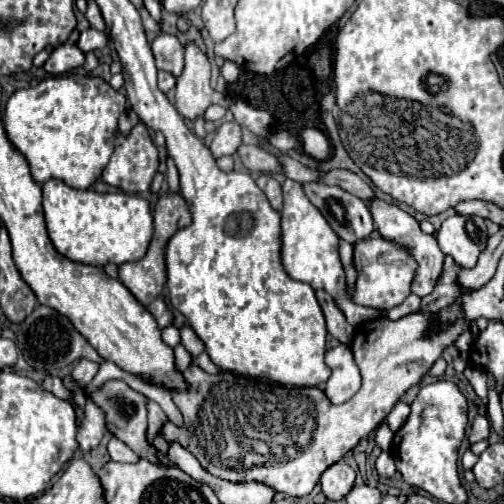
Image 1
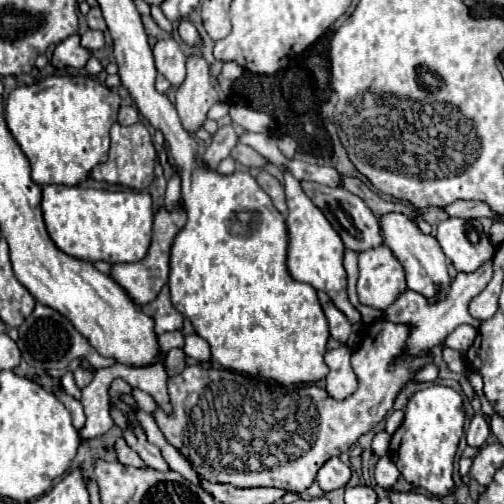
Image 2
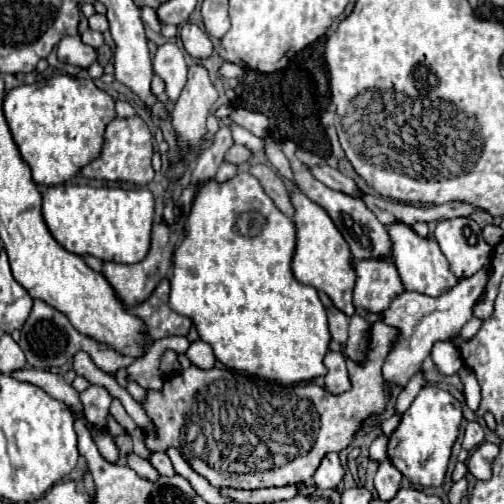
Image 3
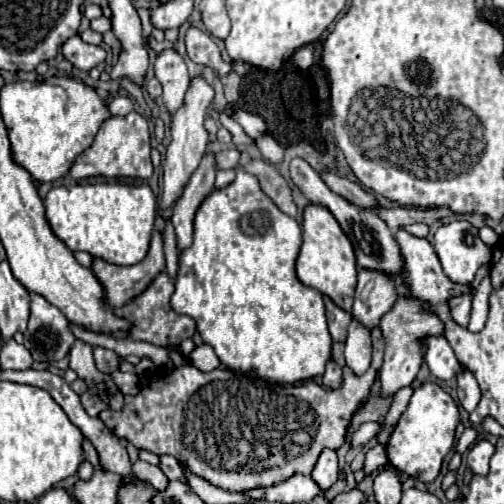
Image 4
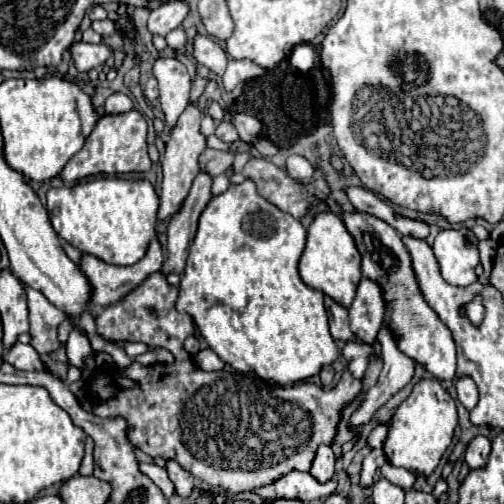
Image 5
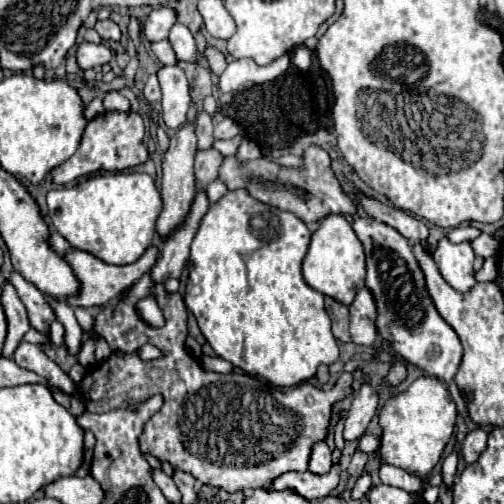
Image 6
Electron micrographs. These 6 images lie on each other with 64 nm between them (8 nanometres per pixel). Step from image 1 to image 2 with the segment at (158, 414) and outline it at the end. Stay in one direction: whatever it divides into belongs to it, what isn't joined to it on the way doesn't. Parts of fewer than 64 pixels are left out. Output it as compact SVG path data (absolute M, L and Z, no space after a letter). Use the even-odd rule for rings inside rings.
M134 390L134 400L138 402L140 410L144 410L144 412L150 414L150 416L154 416L158 404L154 402L154 398L152 398L150 394L146 394L146 392L142 392L142 390Z

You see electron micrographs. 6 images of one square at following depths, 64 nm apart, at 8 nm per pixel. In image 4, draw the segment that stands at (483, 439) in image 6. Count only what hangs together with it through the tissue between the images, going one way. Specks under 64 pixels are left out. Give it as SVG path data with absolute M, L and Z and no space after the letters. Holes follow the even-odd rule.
M478 440L470 450L468 450L468 466L476 476L486 476L488 474L488 462L494 454L494 446L488 440Z

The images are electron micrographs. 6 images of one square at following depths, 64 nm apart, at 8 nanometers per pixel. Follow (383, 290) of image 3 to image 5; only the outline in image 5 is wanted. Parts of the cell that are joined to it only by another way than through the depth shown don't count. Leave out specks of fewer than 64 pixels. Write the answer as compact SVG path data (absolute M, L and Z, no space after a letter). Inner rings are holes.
M362 278L356 298L348 308L348 312L350 312L352 332L364 342L372 344L388 312L388 302L384 300L382 288L374 280Z

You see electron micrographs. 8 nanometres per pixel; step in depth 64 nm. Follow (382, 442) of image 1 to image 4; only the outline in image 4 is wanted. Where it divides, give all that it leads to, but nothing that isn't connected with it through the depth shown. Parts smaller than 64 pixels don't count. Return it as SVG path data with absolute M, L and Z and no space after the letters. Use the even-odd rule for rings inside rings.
M376 444L374 448L368 450L366 454L366 462L364 462L364 470L366 474L370 474L376 468L382 468L388 464L388 456L386 456L386 448L382 444Z

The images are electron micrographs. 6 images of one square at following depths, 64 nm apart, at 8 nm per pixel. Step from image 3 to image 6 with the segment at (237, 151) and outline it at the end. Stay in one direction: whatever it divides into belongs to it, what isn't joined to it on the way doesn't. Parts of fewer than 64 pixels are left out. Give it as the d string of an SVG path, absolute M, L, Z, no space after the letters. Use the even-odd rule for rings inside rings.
M210 148L206 152L198 152L196 164L194 164L196 188L198 190L204 190L212 180L218 178L222 162L224 162L224 156L218 150L214 150L214 148Z

